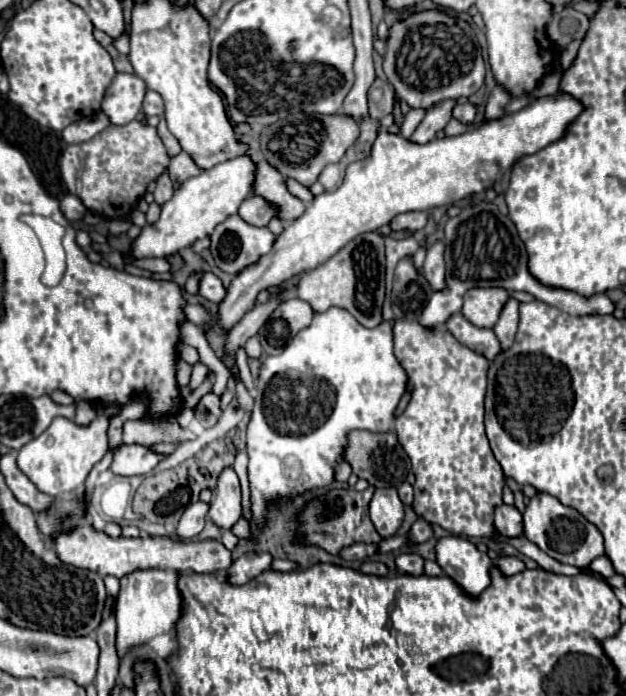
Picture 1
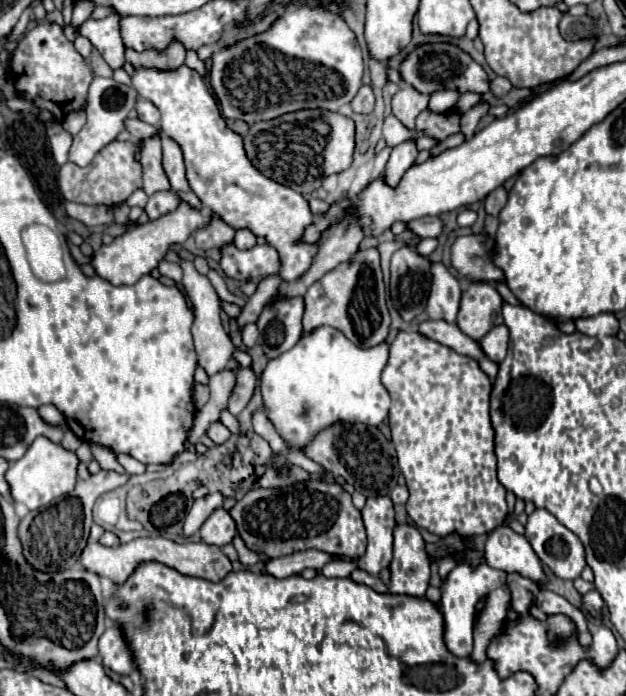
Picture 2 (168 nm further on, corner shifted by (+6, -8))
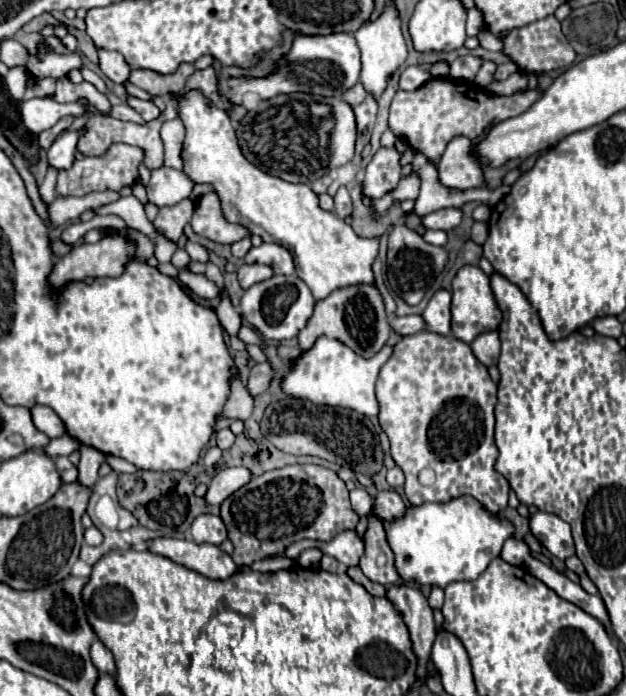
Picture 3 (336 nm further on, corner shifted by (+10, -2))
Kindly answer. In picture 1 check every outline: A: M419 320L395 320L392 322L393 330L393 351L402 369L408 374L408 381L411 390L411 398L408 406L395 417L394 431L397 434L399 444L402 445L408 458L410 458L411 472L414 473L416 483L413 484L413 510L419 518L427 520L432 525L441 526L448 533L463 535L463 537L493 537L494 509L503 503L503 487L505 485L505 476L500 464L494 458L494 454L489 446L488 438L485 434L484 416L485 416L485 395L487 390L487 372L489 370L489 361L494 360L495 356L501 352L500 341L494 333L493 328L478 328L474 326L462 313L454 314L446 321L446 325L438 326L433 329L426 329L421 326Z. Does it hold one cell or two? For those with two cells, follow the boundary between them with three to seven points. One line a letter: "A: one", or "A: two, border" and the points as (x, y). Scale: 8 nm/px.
A: two, border (445, 325), (459, 341), (480, 353), (488, 361)

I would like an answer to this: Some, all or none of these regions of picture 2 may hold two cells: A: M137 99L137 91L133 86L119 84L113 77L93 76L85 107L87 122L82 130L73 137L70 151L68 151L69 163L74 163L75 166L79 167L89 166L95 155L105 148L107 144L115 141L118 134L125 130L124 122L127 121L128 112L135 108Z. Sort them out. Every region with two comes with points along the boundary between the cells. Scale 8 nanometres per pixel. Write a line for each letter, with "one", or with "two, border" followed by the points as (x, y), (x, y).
A: one

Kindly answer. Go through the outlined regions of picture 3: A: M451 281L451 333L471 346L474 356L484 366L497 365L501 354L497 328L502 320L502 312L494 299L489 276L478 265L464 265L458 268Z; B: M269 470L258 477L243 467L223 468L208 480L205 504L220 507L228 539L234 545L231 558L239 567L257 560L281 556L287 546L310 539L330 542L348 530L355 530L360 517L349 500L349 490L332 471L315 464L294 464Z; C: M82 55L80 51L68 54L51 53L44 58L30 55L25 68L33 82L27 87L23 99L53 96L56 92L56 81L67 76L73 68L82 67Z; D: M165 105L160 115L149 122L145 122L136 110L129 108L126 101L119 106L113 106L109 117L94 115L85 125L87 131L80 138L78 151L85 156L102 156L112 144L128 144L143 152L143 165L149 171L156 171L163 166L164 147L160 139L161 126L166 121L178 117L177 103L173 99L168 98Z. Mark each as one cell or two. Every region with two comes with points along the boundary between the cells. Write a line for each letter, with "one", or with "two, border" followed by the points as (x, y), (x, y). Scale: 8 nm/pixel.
A: two, border (496, 330), (483, 331), (468, 344)
B: two, border (252, 476), (244, 485), (232, 493), (220, 507)
C: one
D: two, border (110, 116), (122, 120), (145, 122)

